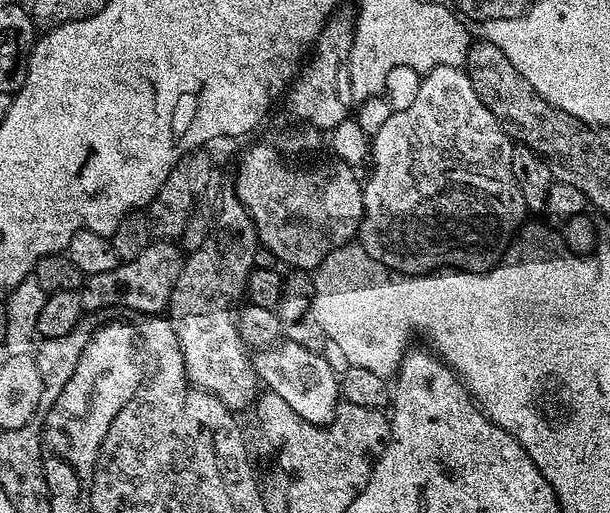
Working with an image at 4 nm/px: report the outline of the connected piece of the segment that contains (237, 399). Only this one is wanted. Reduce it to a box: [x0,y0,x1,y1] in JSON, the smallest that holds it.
[166,199,261,411]

